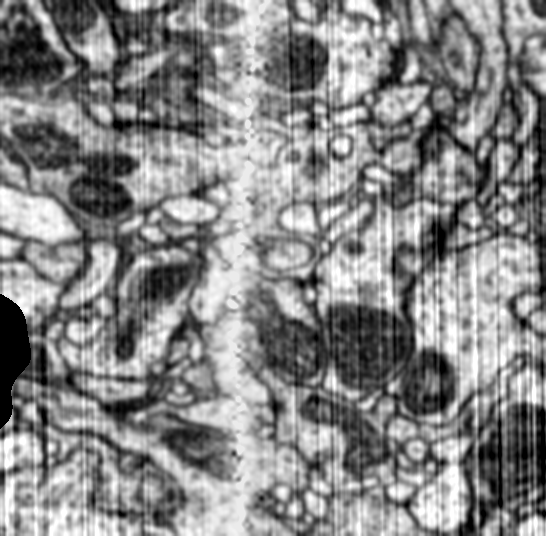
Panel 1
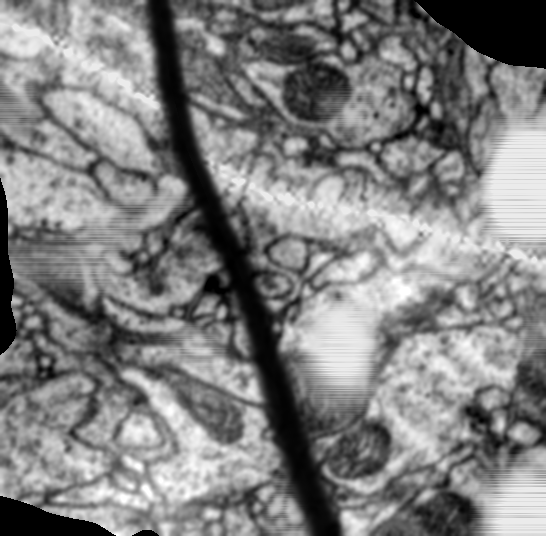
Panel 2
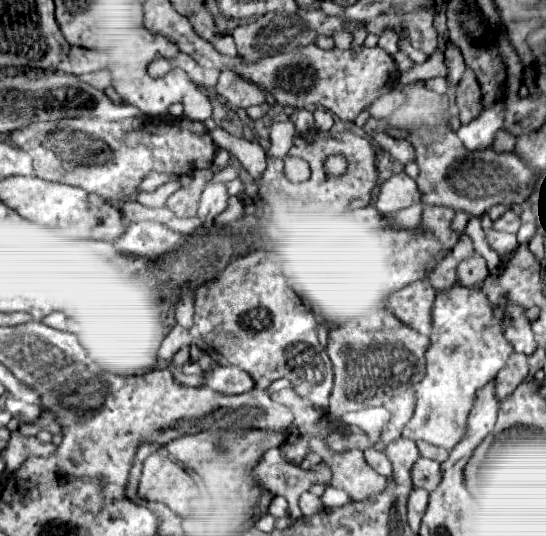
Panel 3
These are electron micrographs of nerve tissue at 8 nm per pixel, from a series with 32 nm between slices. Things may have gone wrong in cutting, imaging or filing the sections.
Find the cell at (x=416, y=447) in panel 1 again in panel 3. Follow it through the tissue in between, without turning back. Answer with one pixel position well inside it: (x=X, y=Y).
(x=427, y=473)

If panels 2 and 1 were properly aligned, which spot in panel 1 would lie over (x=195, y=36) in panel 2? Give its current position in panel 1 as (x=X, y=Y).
(x=168, y=69)

